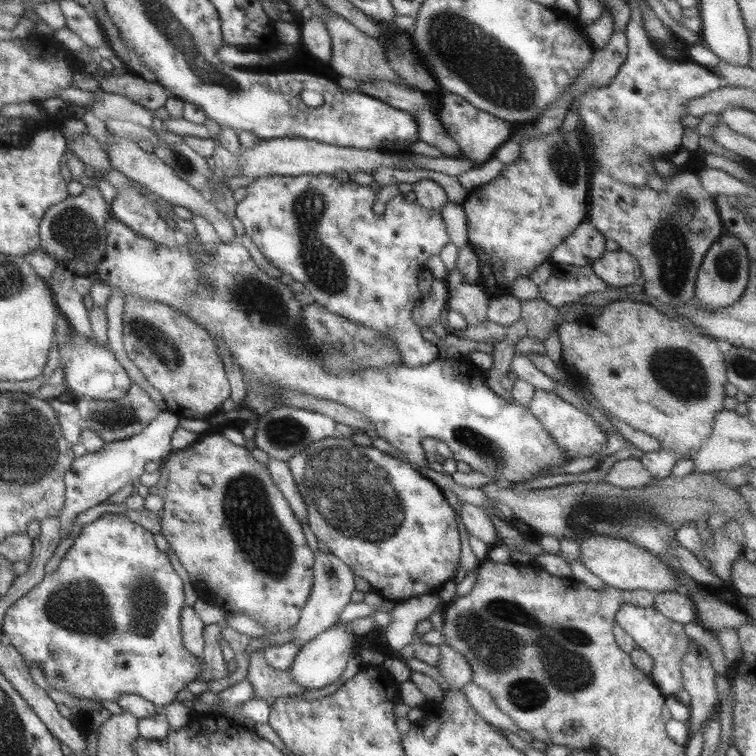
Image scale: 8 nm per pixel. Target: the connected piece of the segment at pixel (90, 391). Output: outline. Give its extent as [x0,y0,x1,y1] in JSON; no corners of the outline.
[65,336,131,400]

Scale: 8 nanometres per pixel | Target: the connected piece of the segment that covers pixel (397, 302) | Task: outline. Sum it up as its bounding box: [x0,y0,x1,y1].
[236,174,451,367]

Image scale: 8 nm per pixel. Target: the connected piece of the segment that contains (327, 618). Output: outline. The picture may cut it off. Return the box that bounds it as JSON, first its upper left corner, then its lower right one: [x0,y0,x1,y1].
[293,551,356,647]

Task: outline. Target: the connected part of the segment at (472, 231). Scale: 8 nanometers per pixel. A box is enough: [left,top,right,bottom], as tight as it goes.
[462,122,594,297]

